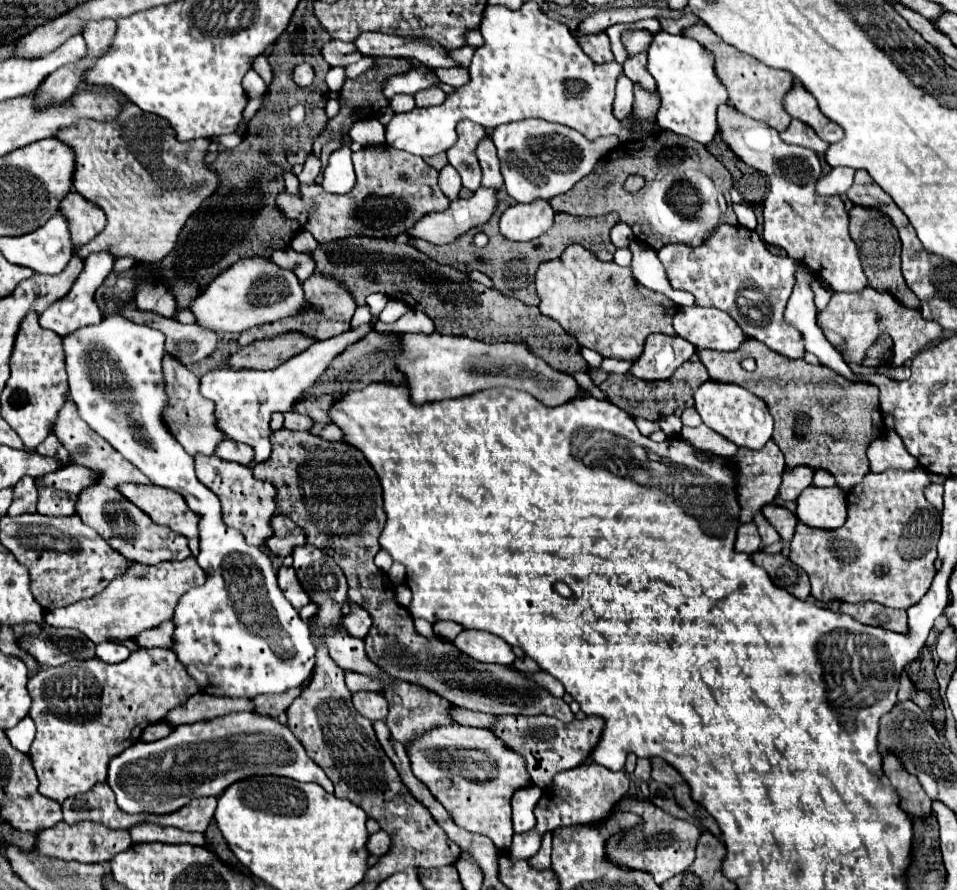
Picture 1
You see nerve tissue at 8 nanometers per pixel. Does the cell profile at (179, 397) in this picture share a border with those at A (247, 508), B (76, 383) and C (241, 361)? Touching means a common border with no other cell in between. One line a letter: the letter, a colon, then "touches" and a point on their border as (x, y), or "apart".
A: touches (204, 454)
B: touches (165, 410)
C: apart

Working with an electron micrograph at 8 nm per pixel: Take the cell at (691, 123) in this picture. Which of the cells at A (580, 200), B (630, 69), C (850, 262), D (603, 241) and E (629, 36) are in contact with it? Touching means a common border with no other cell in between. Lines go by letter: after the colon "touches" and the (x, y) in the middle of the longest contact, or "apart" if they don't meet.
A: touches (685, 135)
B: touches (650, 72)
C: touches (716, 115)
D: apart
E: touches (651, 43)

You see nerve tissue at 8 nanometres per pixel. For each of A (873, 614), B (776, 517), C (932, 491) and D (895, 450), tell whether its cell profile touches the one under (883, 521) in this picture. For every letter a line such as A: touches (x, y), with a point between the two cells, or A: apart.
A: touches (876, 601)
B: touches (794, 531)
C: touches (927, 500)
D: touches (895, 469)

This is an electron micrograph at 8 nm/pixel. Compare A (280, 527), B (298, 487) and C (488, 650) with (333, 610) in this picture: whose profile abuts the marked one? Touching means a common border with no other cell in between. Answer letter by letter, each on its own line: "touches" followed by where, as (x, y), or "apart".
A: touches (297, 545)
B: touches (335, 563)
C: apart

